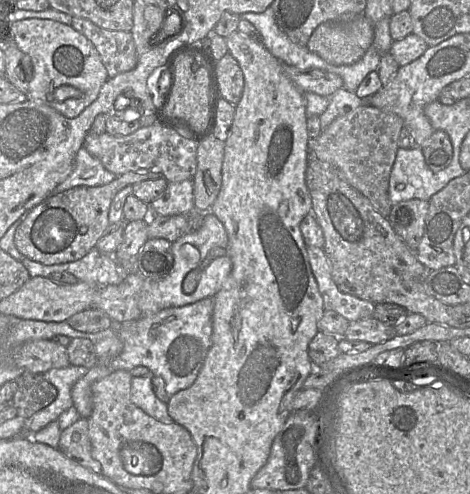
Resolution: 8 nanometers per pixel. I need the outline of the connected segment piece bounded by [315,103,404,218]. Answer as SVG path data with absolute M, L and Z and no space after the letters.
M363 103L334 119L321 131L315 143L316 157L333 166L385 218L392 208L388 195L389 178L403 127L403 120L396 114Z

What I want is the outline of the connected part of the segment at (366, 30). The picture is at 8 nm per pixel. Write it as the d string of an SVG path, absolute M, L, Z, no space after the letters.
M364 15L320 24L307 43L309 51L334 66L359 61L373 45L374 24Z

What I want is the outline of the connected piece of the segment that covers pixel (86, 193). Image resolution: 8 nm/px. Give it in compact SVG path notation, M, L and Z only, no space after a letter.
M126 172L102 186L78 186L49 195L34 206L18 226L14 242L17 249L32 261L44 264L63 264L84 257L96 247L109 225L108 214L112 199L124 187L141 181L164 178L162 173Z

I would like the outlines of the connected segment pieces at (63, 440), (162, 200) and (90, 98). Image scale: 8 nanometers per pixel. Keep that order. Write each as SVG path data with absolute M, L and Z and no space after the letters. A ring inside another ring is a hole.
M80 418L61 431L58 449L79 465L101 474L101 464L92 456L92 447L88 435L88 420Z
M193 181L168 182L165 191L150 204L150 215L171 216L195 209Z
M46 19L16 21L7 29L10 31L11 43L31 60L32 79L26 94L27 100L48 105L69 119L77 117L96 100L101 87L109 78L98 51L83 34L70 25ZM63 85L81 90L82 97L55 101L54 92Z

